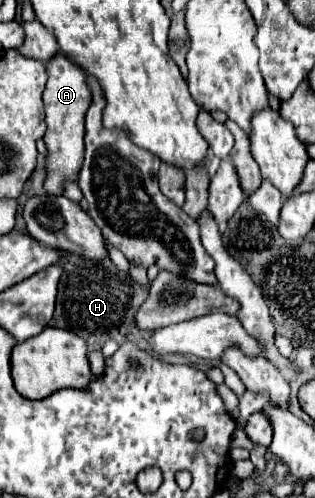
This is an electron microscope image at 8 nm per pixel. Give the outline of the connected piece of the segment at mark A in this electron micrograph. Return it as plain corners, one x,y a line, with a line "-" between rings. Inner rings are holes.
58,53
48,65
48,83
44,89
44,111
46,111
46,133
44,143
48,149
46,155
46,195
62,195
66,181
76,181
82,155
84,155
84,109
90,105
90,89
86,85
86,75
78,65
66,59
66,55

